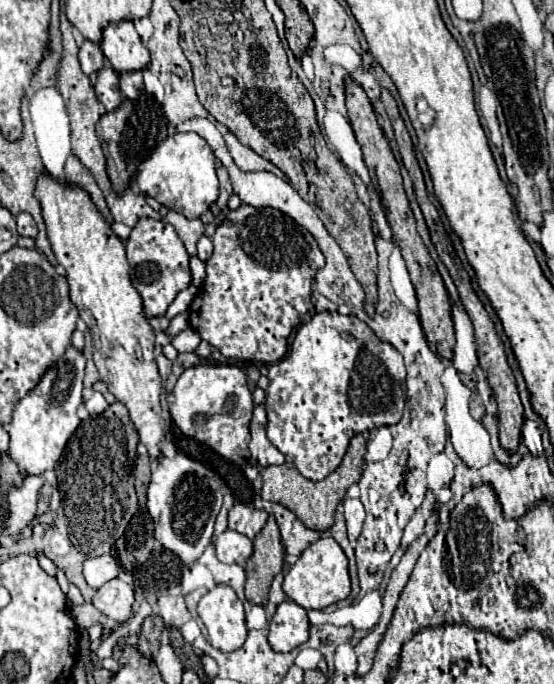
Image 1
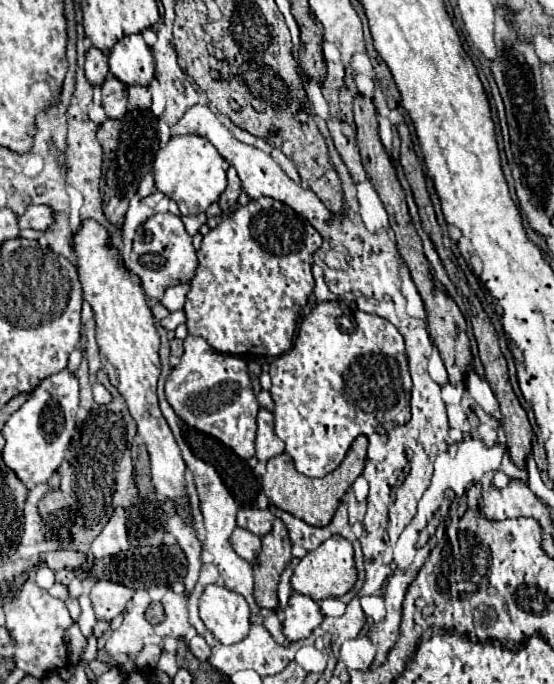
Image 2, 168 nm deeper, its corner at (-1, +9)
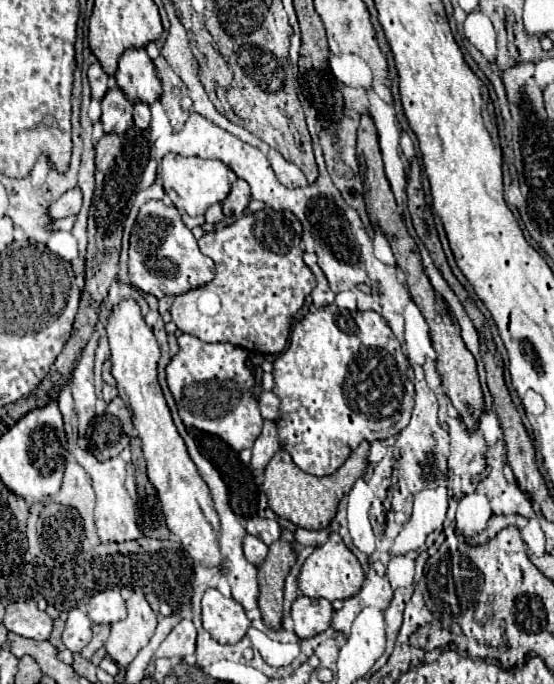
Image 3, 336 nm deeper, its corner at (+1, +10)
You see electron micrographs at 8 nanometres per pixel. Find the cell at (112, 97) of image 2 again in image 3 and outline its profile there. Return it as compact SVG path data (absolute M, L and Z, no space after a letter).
M119 87L107 91L107 95L101 99L101 109L103 109L101 123L105 133L121 135L133 125L133 117L131 117L133 103L125 97L125 93Z

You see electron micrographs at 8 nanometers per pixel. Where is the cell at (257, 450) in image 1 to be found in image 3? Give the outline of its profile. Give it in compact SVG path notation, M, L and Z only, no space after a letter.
M265 421L261 435L257 437L255 445L251 447L251 453L253 453L251 465L253 465L255 469L265 469L265 465L269 463L269 459L271 459L279 449L281 449L281 443L279 443L279 437L277 437L275 421Z

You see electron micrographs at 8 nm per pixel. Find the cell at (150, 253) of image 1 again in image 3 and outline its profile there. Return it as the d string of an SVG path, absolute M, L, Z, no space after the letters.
M149 201L141 207L131 231L129 247L131 283L145 293L161 299L163 295L181 295L193 287L205 285L215 275L215 265L199 251L193 233L181 221L179 211L163 201Z

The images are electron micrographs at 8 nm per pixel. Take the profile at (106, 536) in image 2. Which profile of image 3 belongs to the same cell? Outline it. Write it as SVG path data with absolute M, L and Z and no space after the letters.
M69 383L61 389L59 393L59 407L61 407L61 413L65 417L65 429L67 429L67 437L69 437L69 449L71 453L75 455L77 461L83 465L91 479L93 479L93 489L97 493L97 507L95 507L95 529L97 529L97 535L103 543L107 541L131 541L131 539L139 539L139 529L137 529L137 515L135 515L135 505L133 501L129 499L125 487L123 487L123 481L125 481L125 461L121 457L115 457L111 461L105 461L105 463L99 463L97 459L89 452L81 447L75 447L71 443L71 425L69 425L69 413L73 409L73 397L71 397L71 387Z

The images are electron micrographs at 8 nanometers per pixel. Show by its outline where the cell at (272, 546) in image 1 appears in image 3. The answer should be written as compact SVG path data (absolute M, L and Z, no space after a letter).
M283 529L281 537L269 545L269 555L259 565L259 609L263 621L271 629L281 627L283 617L283 583L295 565L295 539L293 533Z

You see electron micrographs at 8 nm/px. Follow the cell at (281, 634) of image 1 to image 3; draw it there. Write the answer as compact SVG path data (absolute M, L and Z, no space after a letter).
M299 595L291 605L291 617L295 621L295 635L301 639L313 637L331 625L333 607L327 599L309 599Z

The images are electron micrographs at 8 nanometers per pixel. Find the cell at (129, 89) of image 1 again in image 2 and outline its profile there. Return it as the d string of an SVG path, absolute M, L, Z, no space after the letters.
M129 86L129 104L137 110L149 110L151 94L147 92L147 86Z

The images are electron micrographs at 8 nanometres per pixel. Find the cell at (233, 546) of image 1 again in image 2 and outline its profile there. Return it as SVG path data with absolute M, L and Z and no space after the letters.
M237 528L231 536L231 544L233 544L233 550L245 558L247 562L255 560L261 552L261 538L251 534L249 530L243 530L243 528Z

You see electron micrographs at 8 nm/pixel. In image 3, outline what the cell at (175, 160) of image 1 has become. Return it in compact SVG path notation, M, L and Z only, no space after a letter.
M167 153L161 161L161 179L165 193L173 205L185 211L189 217L205 215L213 203L221 203L229 193L229 167L219 159L201 159L201 157L183 157L179 153Z

